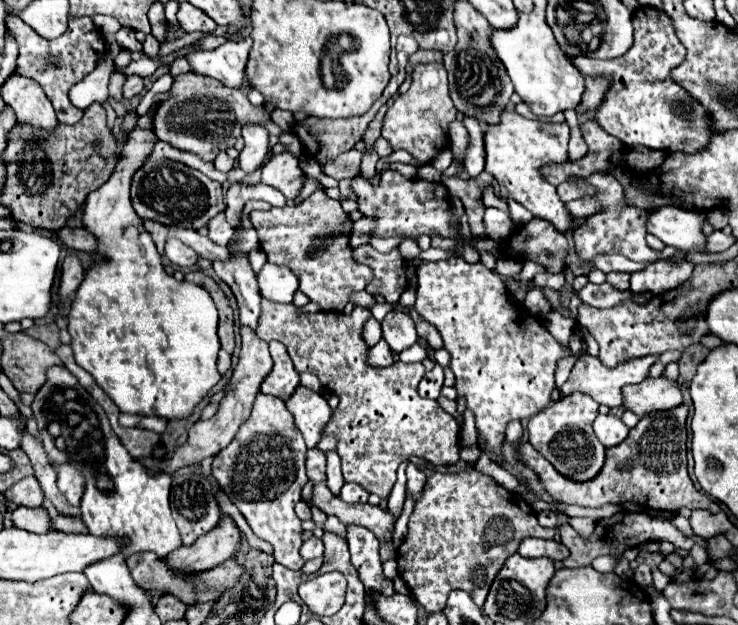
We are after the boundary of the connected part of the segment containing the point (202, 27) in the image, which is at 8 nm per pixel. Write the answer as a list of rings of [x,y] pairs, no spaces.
[[[180,2],[178,22],[184,32],[212,32],[216,28],[216,24],[212,24],[212,18],[208,18],[204,12],[188,2]]]

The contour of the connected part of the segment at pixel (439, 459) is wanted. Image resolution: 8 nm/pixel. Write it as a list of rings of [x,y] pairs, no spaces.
[[[262,300],[262,316],[256,334],[266,342],[280,340],[288,348],[288,354],[298,372],[316,374],[320,378],[320,384],[326,390],[332,390],[340,398],[338,410],[328,422],[324,434],[334,434],[340,440],[336,452],[342,458],[344,480],[356,482],[380,498],[388,498],[396,482],[396,470],[404,460],[418,456],[428,460],[432,466],[456,464],[460,460],[460,444],[458,444],[460,426],[450,414],[446,414],[440,408],[438,402],[420,398],[418,384],[424,378],[422,364],[404,364],[398,360],[388,368],[368,368],[366,364],[368,346],[362,340],[362,326],[368,318],[370,318],[370,310],[366,308],[354,308],[352,314],[342,314],[342,312],[296,314],[294,304],[276,304],[276,302]]]

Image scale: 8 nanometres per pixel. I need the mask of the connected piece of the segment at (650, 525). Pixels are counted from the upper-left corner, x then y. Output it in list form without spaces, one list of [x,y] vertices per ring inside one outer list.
[[[618,512],[612,518],[604,518],[596,522],[596,528],[590,538],[582,538],[568,522],[560,524],[560,540],[562,544],[570,550],[570,558],[564,560],[564,568],[580,568],[580,566],[590,566],[590,562],[598,556],[610,554],[620,558],[622,553],[628,548],[652,542],[652,540],[666,540],[674,544],[678,550],[690,550],[694,546],[694,540],[690,536],[684,536],[670,520],[658,520],[656,516],[644,514],[644,512]]]

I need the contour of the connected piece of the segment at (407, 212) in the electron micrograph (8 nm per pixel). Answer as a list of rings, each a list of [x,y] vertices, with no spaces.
[[[384,170],[380,174],[378,184],[374,186],[372,180],[362,178],[360,174],[352,178],[350,184],[352,192],[356,194],[358,212],[368,218],[376,218],[376,226],[372,228],[372,236],[376,238],[418,238],[422,234],[438,234],[442,238],[458,238],[460,222],[450,212],[450,194],[444,184],[428,182],[428,180],[408,180],[396,170]]]

